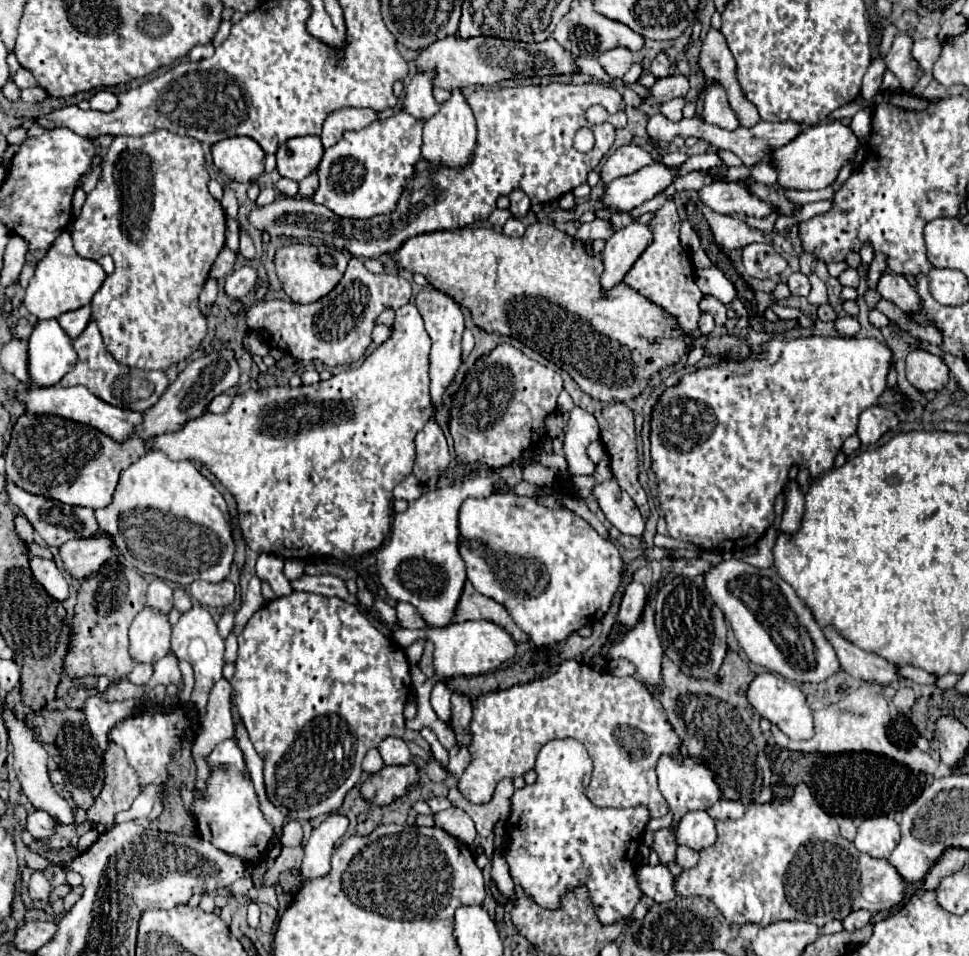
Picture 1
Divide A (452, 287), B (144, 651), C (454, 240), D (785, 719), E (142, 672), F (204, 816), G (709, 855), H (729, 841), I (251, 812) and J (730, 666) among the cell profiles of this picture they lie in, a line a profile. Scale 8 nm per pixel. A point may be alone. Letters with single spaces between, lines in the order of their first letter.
A C
B
D
E
F I
G H
J

